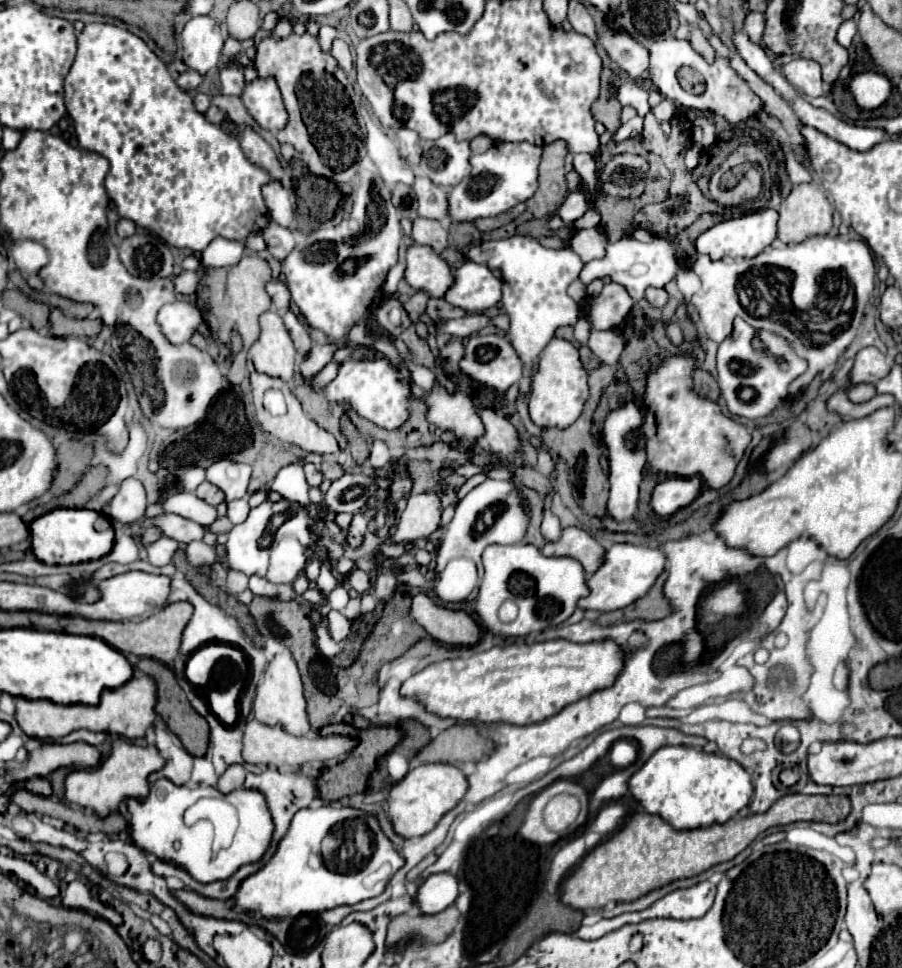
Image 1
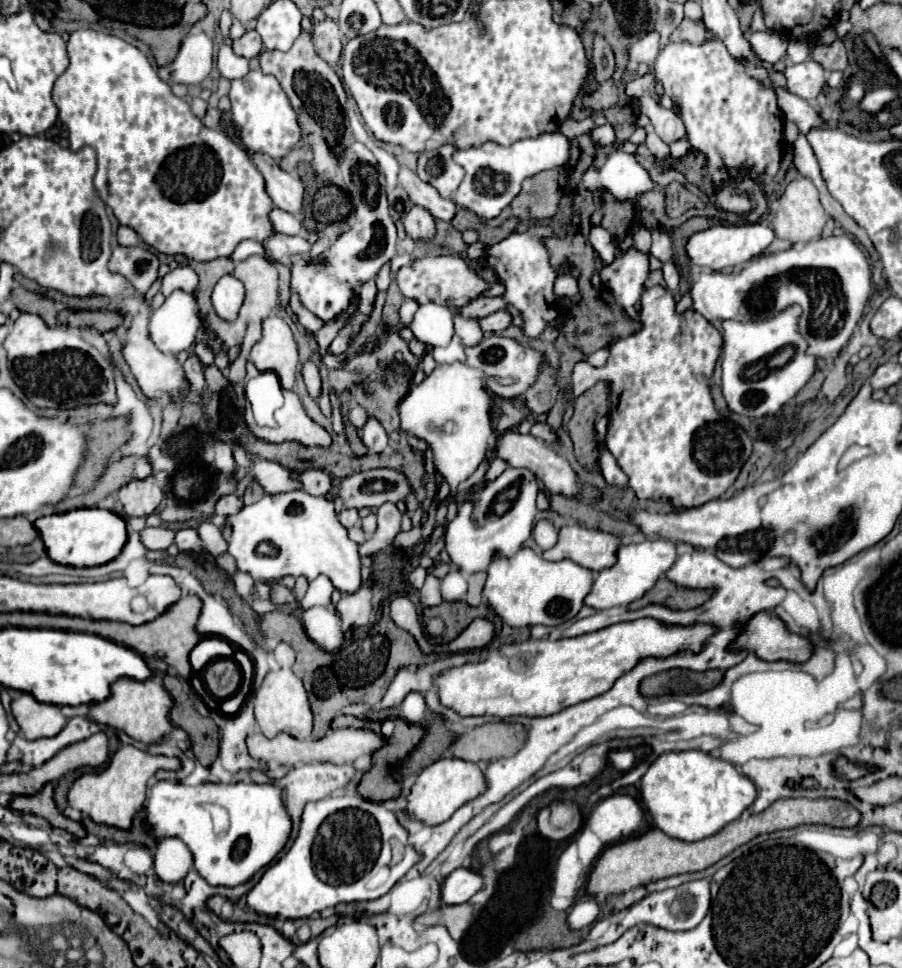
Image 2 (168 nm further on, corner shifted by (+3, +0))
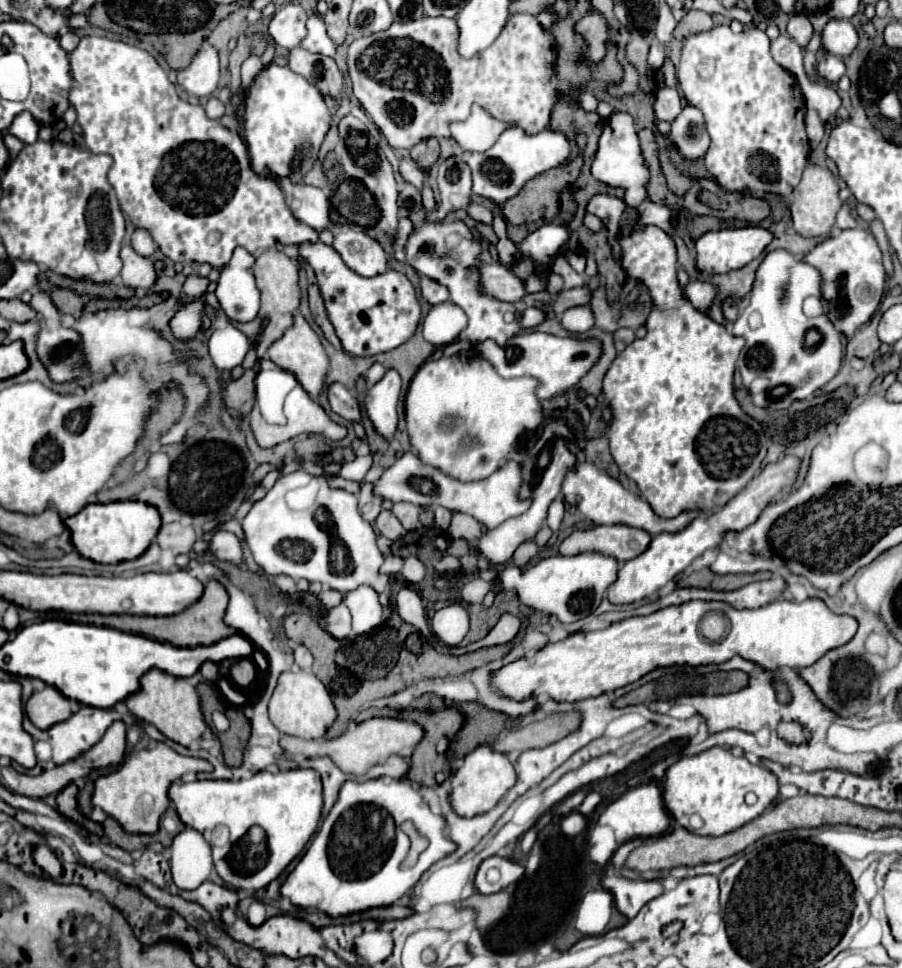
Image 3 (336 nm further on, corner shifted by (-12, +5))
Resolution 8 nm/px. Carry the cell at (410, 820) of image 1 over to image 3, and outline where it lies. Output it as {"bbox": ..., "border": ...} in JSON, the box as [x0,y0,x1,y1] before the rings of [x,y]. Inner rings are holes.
{"bbox":[449,746,515,818],"border":[[[479,746],[465,756],[463,766],[459,770],[455,770],[449,780],[453,786],[453,792],[449,794],[451,808],[459,816],[471,818],[479,812],[491,810],[503,798],[503,794],[515,784],[515,768],[505,754],[495,752],[489,746]]]}

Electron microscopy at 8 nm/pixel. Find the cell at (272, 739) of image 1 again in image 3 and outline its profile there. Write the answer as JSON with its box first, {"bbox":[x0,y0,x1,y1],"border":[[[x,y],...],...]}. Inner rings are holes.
{"bbox":[279,718,423,776],"border":[[[371,718],[365,720],[361,724],[351,722],[347,732],[343,732],[339,738],[335,740],[303,740],[297,736],[287,736],[283,734],[279,744],[287,754],[303,754],[303,756],[329,756],[343,772],[351,772],[355,776],[361,776],[363,772],[367,772],[367,768],[381,764],[383,760],[387,760],[393,754],[401,754],[401,750],[413,750],[415,744],[423,738],[423,728],[419,728],[419,724],[415,722],[407,722],[407,720],[395,720],[395,718]]]}

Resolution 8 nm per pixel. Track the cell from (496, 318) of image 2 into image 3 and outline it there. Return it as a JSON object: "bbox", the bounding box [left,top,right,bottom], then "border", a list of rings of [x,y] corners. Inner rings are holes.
{"bbox":[519,308,545,328],"border":[[[525,308],[523,312],[519,312],[519,324],[523,328],[533,328],[543,320],[545,320],[545,312],[541,312],[539,308]]]}

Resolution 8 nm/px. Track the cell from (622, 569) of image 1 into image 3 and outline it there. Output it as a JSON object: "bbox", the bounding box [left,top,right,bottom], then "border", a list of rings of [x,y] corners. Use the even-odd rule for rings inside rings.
{"bbox":[607,456,799,604],"border":[[[785,456],[783,460],[779,460],[775,464],[767,464],[761,470],[761,474],[755,476],[747,484],[745,490],[741,490],[733,500],[729,500],[723,506],[723,510],[713,512],[707,518],[695,518],[683,532],[657,534],[643,554],[625,562],[619,568],[617,580],[607,588],[609,602],[611,604],[631,604],[631,602],[653,596],[667,582],[671,582],[679,572],[683,572],[691,564],[691,560],[695,560],[709,548],[717,548],[727,530],[743,530],[749,524],[753,524],[759,518],[759,512],[763,512],[763,508],[773,500],[773,496],[777,492],[781,492],[783,488],[787,488],[789,484],[793,484],[797,470],[799,470],[799,458],[795,458],[795,456]]]}

